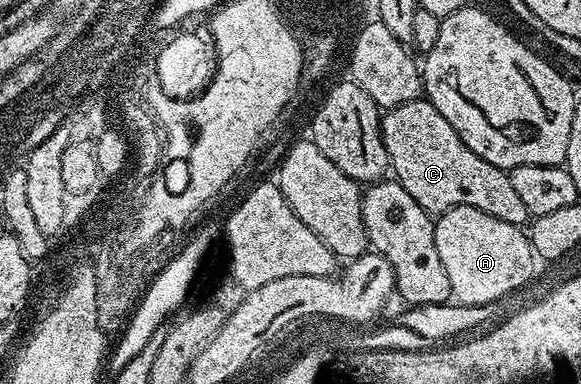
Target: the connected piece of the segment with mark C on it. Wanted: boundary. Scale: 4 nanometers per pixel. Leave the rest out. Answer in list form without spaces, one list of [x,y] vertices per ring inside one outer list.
[[[418,97],[412,102],[387,111],[380,119],[380,131],[391,177],[400,182],[402,188],[406,188],[406,192],[410,192],[410,196],[414,196],[414,200],[418,200],[418,204],[422,204],[422,208],[429,214],[439,216],[455,206],[469,206],[478,208],[498,220],[506,220],[506,224],[523,227],[529,221],[526,204],[522,204],[514,184],[510,184],[508,171],[490,164],[490,160],[482,160],[478,152],[470,152],[458,132],[454,132],[450,120],[446,120],[446,116],[442,116],[442,112],[438,112],[432,102]]]

